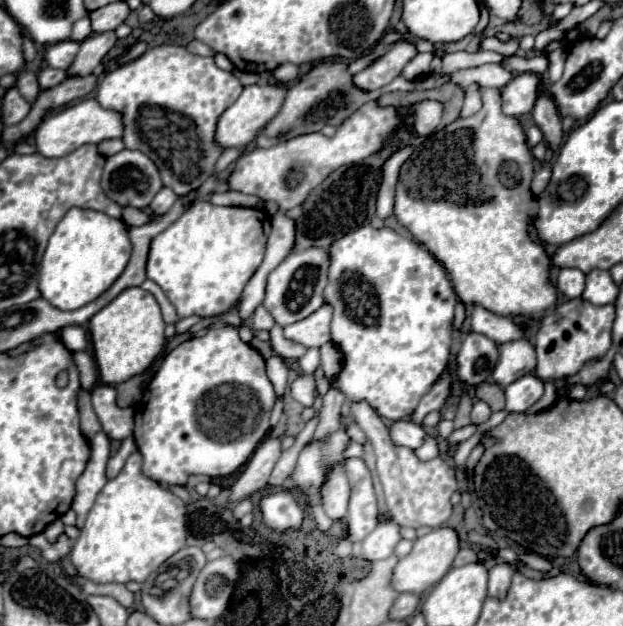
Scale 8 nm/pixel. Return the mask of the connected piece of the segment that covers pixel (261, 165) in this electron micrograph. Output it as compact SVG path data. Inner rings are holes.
M365 103L359 111L355 111L335 133L335 137L325 137L323 133L301 135L297 139L289 139L277 147L269 149L253 149L237 159L233 171L225 177L229 191L239 191L245 195L255 195L263 201L279 203L281 211L289 211L303 203L307 195L337 167L357 163L371 153L379 151L385 137L403 121L405 117L397 117L397 111L391 107L377 107L377 103Z

